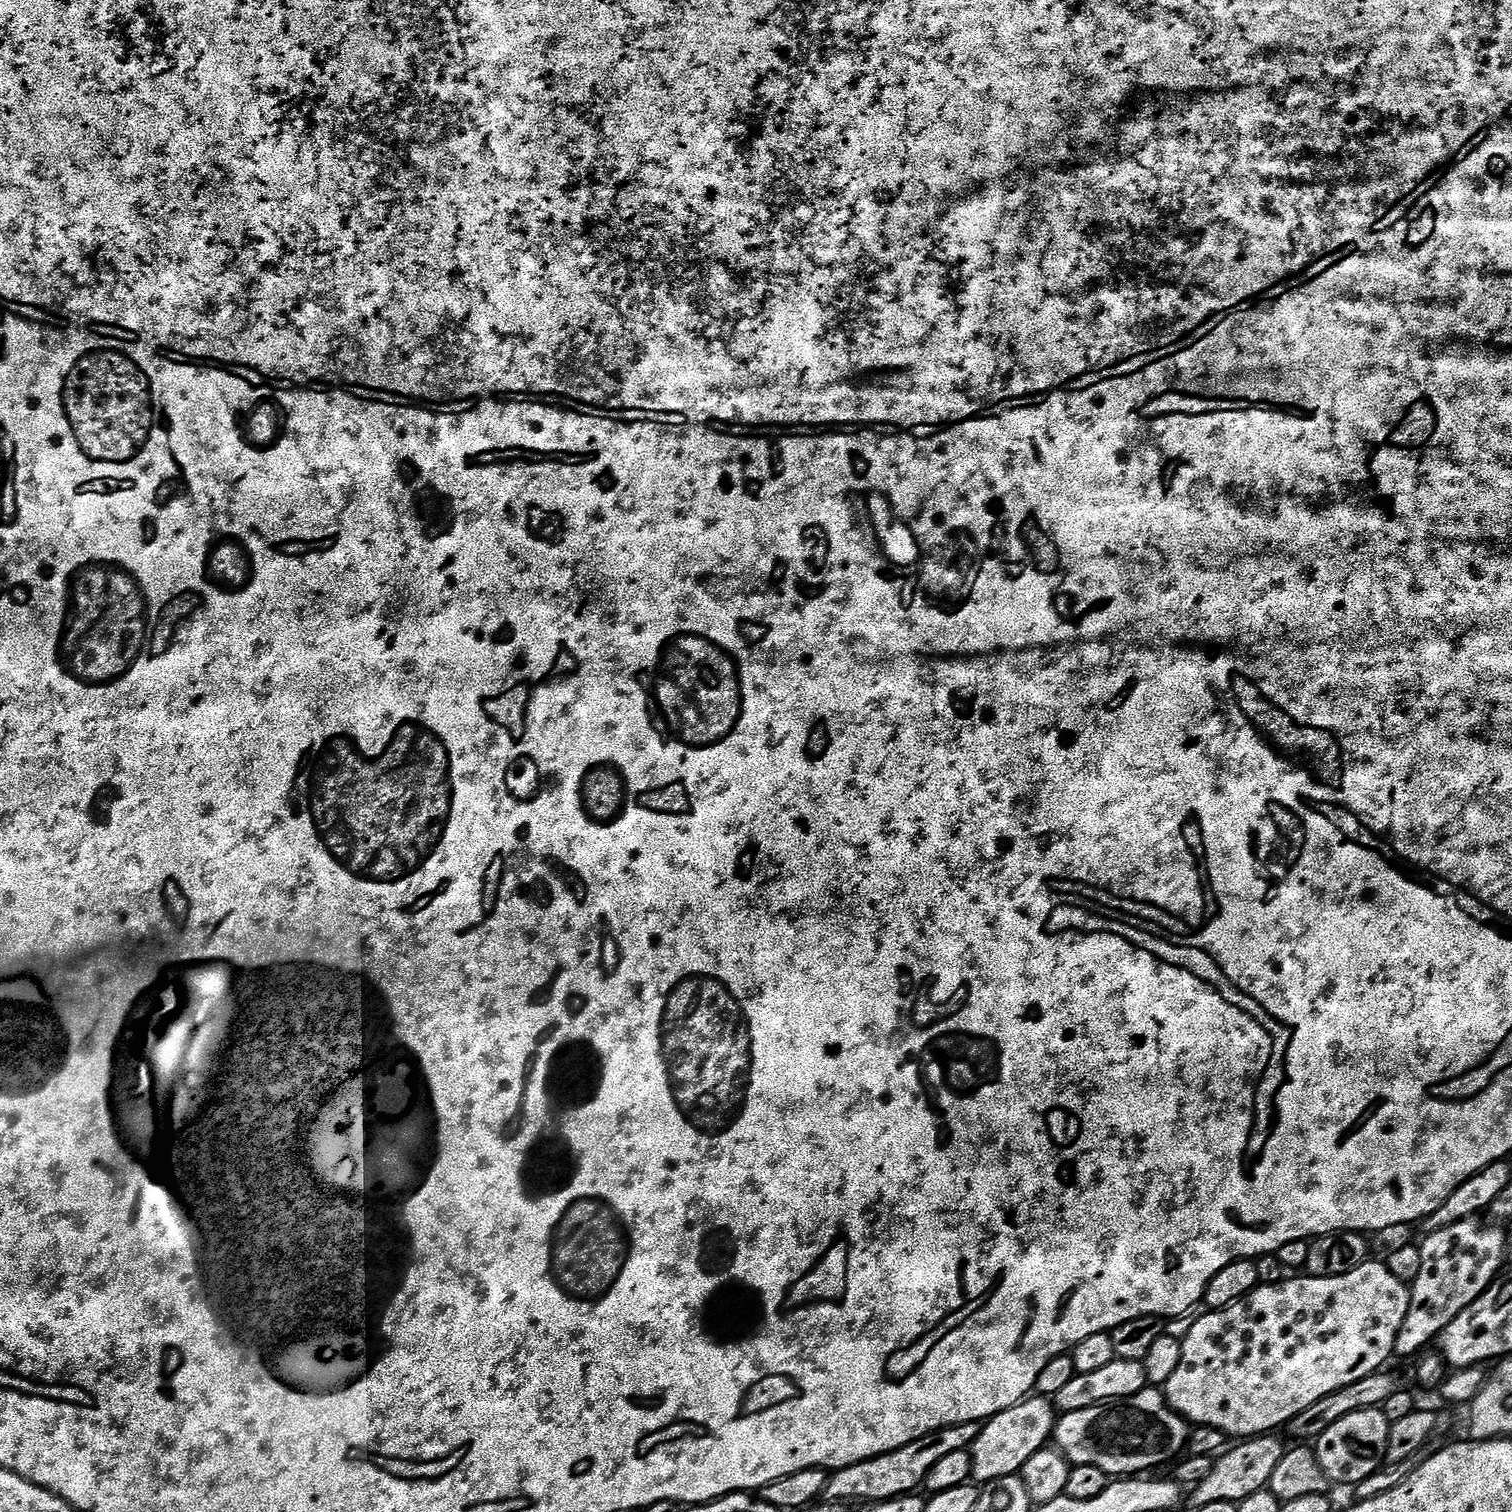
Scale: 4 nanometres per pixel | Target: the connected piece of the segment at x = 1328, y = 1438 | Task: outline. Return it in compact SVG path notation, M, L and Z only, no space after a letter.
M1367 1408L1358 1410L1354 1414L1346 1414L1346 1418L1338 1418L1338 1422L1334 1422L1334 1426L1330 1426L1330 1430L1326 1430L1314 1441L1314 1447L1318 1462L1322 1462L1322 1470L1326 1470L1328 1479L1333 1485L1355 1486L1385 1467L1389 1438L1390 1421L1385 1418L1383 1411L1380 1408Z

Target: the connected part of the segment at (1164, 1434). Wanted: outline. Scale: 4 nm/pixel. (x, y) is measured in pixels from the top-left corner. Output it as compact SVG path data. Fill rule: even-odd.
M1149 1386L1130 1398L1063 1413L1056 1422L1054 1444L1064 1453L1069 1465L1098 1466L1098 1470L1102 1470L1110 1478L1132 1478L1147 1473L1144 1472L1147 1468L1156 1468L1167 1460L1175 1461L1189 1447L1190 1425L1183 1416L1169 1408L1159 1387Z

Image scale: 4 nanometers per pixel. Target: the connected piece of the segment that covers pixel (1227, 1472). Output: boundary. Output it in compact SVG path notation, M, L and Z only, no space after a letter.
M1265 1434L1244 1438L1237 1443L1240 1444L1237 1448L1230 1449L1231 1447L1229 1447L1219 1457L1221 1460L1217 1459L1213 1463L1210 1474L1206 1474L1206 1478L1202 1478L1202 1482L1198 1482L1191 1489L1193 1509L1199 1510L1210 1502L1239 1504L1241 1500L1250 1498L1250 1494L1267 1488L1270 1482L1270 1474L1274 1474L1278 1462L1282 1462L1286 1451L1286 1444L1283 1444L1278 1437L1279 1435L1276 1434Z

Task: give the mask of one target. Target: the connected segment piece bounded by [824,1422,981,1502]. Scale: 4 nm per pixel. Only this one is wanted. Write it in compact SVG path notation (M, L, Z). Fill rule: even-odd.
M977 1422L955 1424L949 1428L926 1434L893 1452L863 1460L854 1466L835 1469L829 1475L828 1484L824 1488L824 1496L832 1502L853 1502L852 1500L879 1502L915 1493L923 1485L926 1474L930 1474L934 1462L946 1458L946 1454L971 1449L980 1430L981 1425Z

